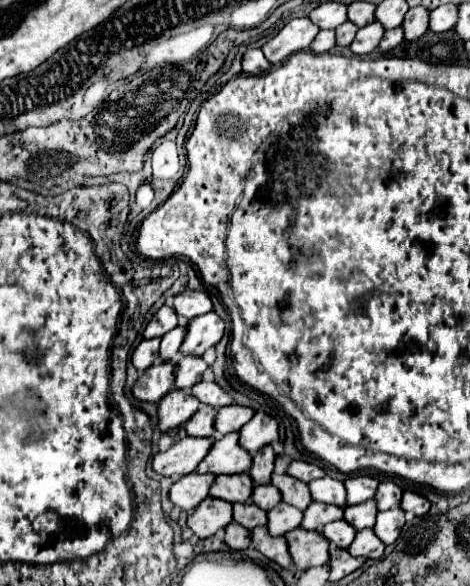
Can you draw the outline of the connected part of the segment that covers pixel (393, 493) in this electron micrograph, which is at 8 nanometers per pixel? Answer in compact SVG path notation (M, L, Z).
M382 481L378 485L378 493L376 493L378 511L386 511L386 509L392 509L392 507L400 505L400 495L402 493L404 493L404 489L400 485L396 485L394 481Z

